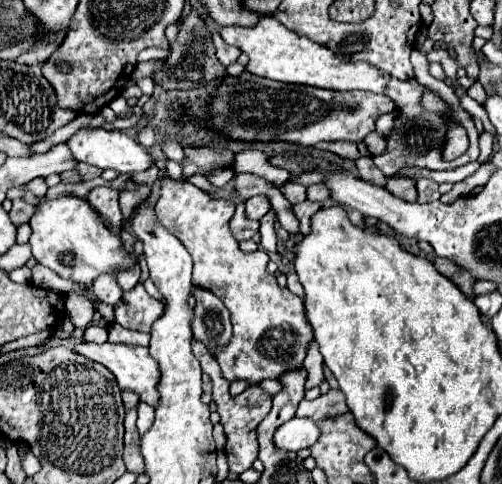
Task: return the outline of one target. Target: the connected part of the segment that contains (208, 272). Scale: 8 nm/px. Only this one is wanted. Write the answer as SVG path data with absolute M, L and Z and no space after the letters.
M162 178L162 194L156 202L156 218L158 222L168 228L190 252L194 260L194 274L192 274L192 284L210 290L216 294L224 306L230 310L230 320L234 326L230 344L226 348L214 350L212 356L222 368L222 374L228 382L234 380L246 380L248 384L260 384L266 378L276 378L282 376L282 372L290 372L294 368L304 366L306 352L314 340L312 328L304 316L304 302L292 294L288 288L280 288L276 284L276 278L266 272L268 264L268 254L244 254L238 248L238 240L230 232L230 220L236 212L236 206L232 200L216 198L194 184L188 182L176 182L172 178Z

